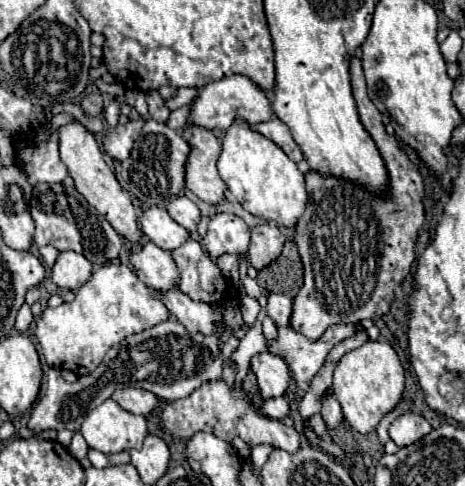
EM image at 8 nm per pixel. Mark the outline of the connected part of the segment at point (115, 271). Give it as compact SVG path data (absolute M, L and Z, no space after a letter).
M103 265L91 279L77 291L71 303L59 307L47 307L35 327L35 337L43 349L45 363L55 369L69 369L83 377L97 369L107 349L123 341L133 333L167 321L169 311L163 301L157 301L157 293L143 285L129 265Z

